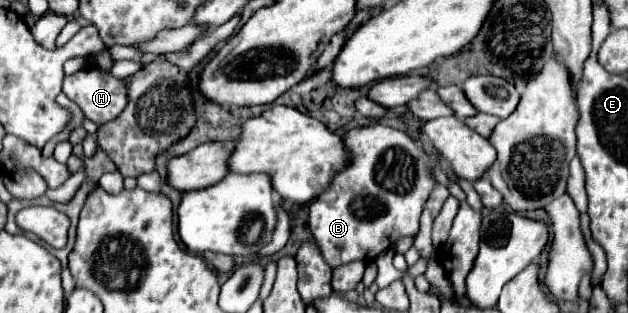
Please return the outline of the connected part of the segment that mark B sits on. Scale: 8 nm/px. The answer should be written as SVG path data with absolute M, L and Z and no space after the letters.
M387 125L353 127L343 135L343 143L349 153L349 163L333 175L329 187L309 205L309 229L321 249L323 259L331 267L339 267L355 259L373 261L381 251L391 249L399 237L415 237L419 231L419 215L423 211L425 199L437 183L431 173L431 161L427 153L399 129Z

